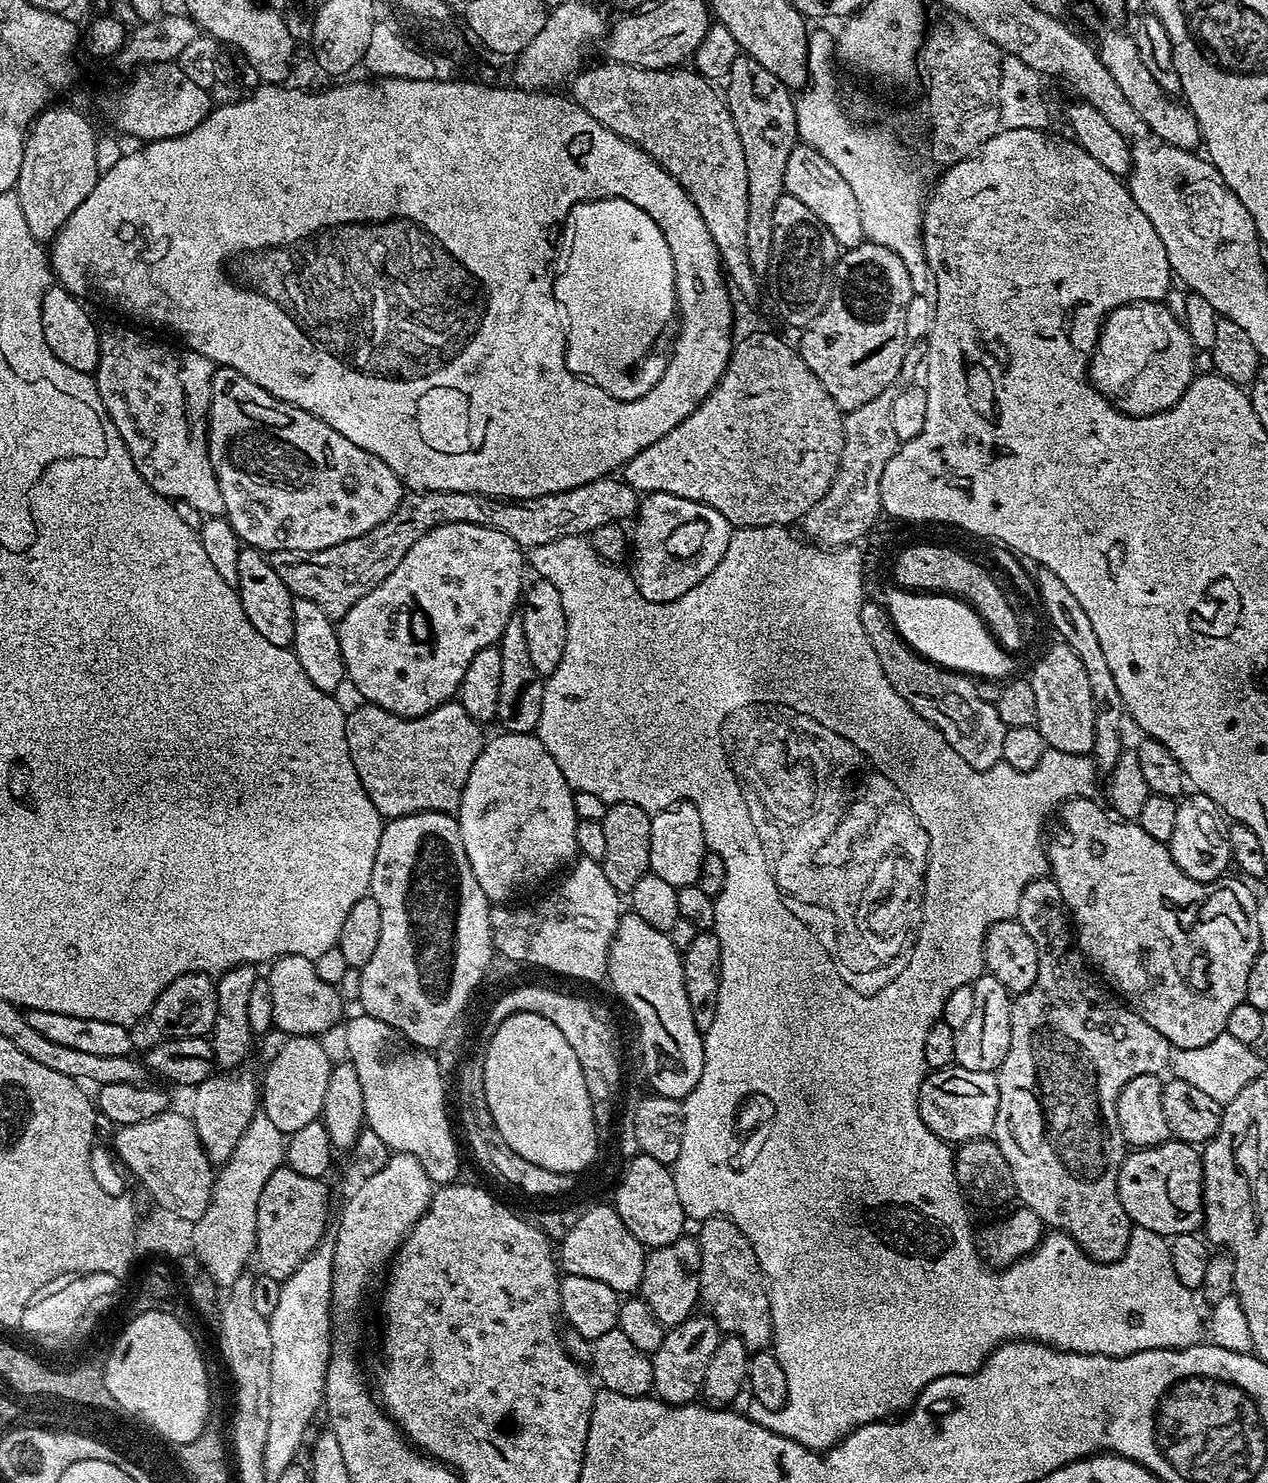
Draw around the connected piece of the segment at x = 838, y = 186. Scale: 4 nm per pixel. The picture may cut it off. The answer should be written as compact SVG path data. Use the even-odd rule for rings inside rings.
M797 143L790 150L790 156L786 158L784 190L787 195L806 202L806 206L810 206L810 210L822 218L841 249L853 248L865 239L862 212L858 210L858 202L850 191L846 178L842 178L842 174L838 174L838 170L834 170L834 166L830 166L830 162L826 162L826 158L809 144Z

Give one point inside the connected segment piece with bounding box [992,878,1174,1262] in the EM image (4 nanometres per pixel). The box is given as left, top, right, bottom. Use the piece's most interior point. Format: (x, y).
(1073, 1047)

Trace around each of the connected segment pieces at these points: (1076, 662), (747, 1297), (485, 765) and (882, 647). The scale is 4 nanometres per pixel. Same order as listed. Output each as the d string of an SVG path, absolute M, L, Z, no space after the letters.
M1055 642L1036 660L1030 679L1034 686L1034 699L1038 706L1036 729L1049 748L1063 748L1080 756L1091 753L1094 746L1094 698L1090 698L1090 678L1082 658L1063 642Z
M710 1216L706 1220L699 1221L700 1236L698 1243L700 1246L700 1298L699 1303L703 1310L721 1333L736 1336L750 1350L764 1350L772 1342L772 1315L770 1314L770 1302L768 1301L768 1290L764 1282L764 1277L760 1275L760 1267L756 1261L756 1255L752 1249L752 1244L730 1222L725 1216Z
M502 732L499 733L499 735L500 736L494 739L491 737L485 743L484 747L482 747L478 758L475 759L466 786L463 788L462 802L456 811L459 830L462 834L462 846L466 849L466 858L470 858L470 870L474 870L474 878L478 878L478 886L482 886L482 890L490 902L511 901L508 899L510 899L519 888L524 888L527 884L536 884L539 880L546 879L547 876L554 875L553 877L555 877L557 873L569 863L568 856L573 855L572 857L575 857L577 855L578 835L576 836L576 830L580 827L580 821L574 810L573 789L571 789L566 782L565 775L562 774L562 770L559 770L554 758L550 757L549 751L543 746L539 737L533 733L522 732Z
M872 598L865 599L862 606L862 627L866 630L866 638L870 638L870 646L874 646L874 654L878 654L878 662L882 662L886 678L890 678L890 686L894 686L915 712L941 732L964 761L970 762L970 766L979 772L990 770L1003 761L1002 746L1008 728L1002 718L998 718L996 705L978 695L976 680L971 675L941 667L917 653L901 639L883 603L876 601L875 604Z

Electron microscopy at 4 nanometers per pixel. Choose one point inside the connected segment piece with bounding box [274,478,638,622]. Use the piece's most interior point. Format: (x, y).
(336, 577)

